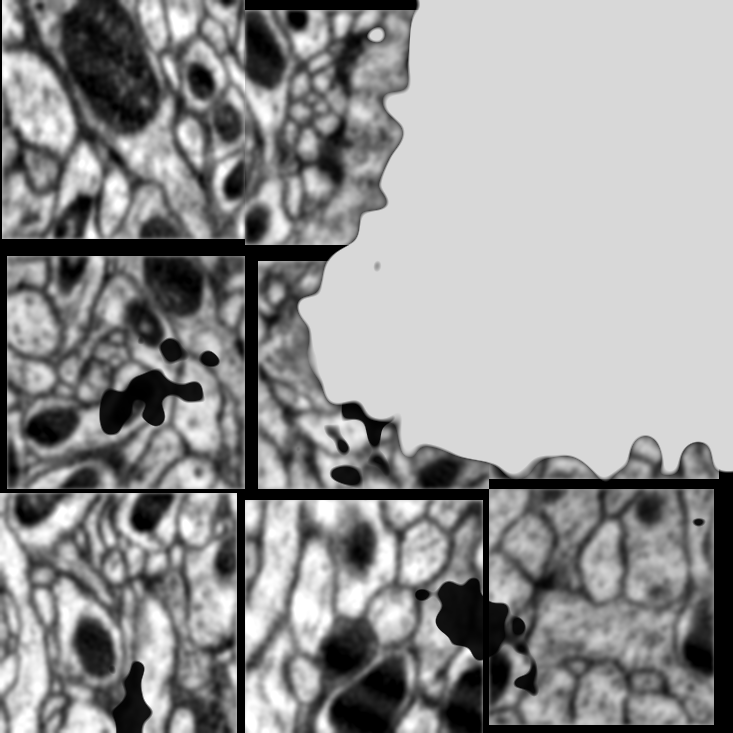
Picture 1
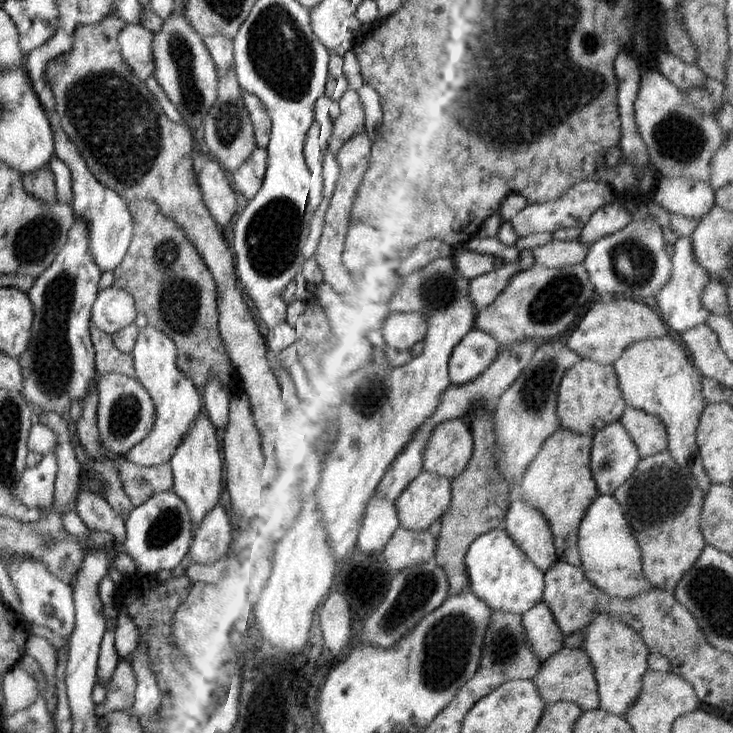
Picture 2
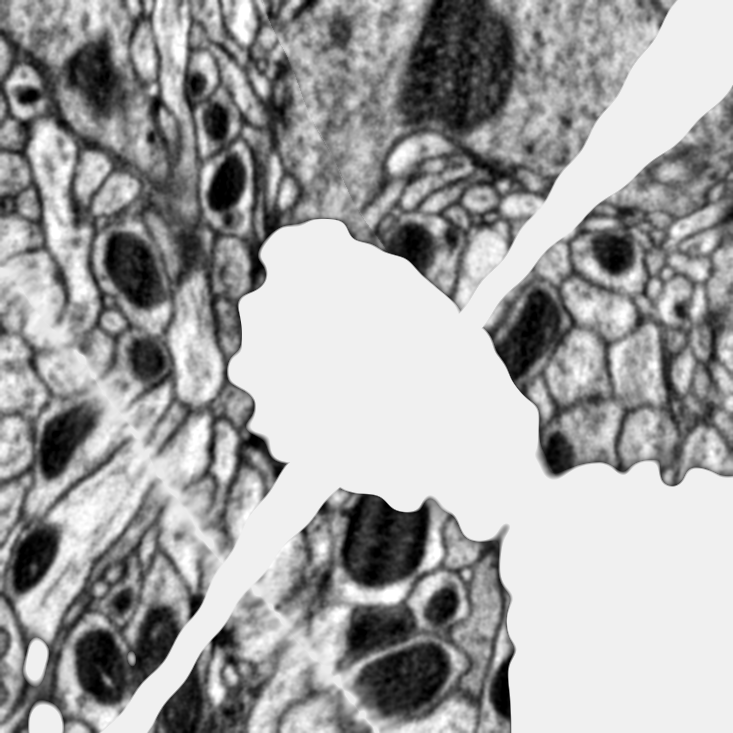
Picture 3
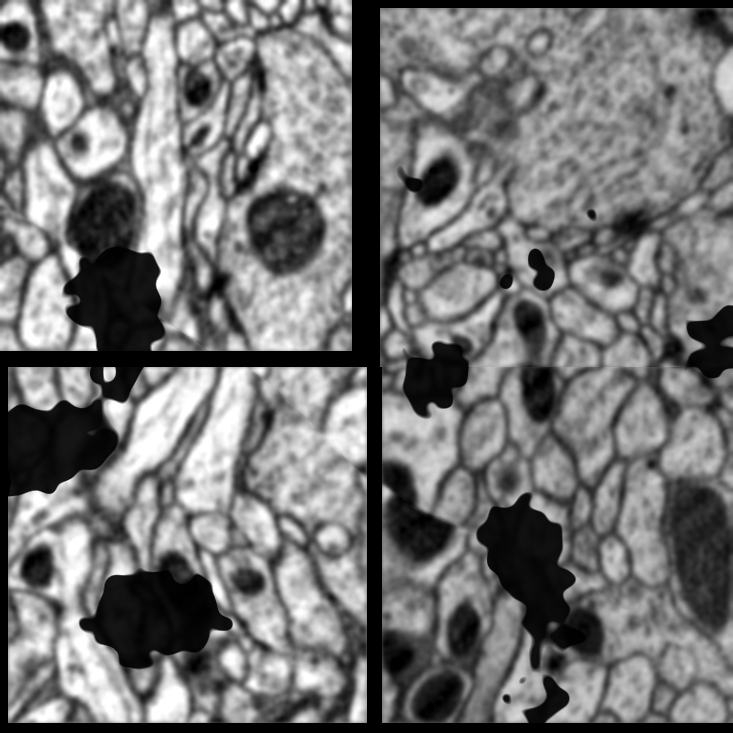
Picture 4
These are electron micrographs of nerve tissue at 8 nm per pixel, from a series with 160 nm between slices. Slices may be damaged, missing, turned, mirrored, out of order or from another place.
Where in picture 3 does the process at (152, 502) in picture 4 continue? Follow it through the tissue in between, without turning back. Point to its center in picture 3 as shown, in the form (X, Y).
(120, 602)

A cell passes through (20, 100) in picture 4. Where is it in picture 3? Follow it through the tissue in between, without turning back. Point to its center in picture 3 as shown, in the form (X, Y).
(11, 137)

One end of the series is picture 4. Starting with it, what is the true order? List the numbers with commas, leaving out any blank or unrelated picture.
4, 3, 1, 2

